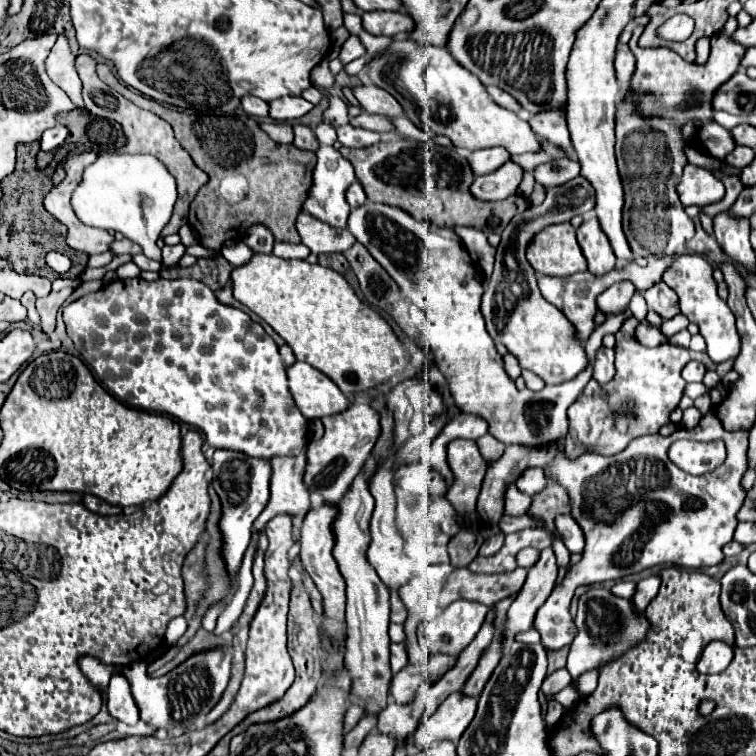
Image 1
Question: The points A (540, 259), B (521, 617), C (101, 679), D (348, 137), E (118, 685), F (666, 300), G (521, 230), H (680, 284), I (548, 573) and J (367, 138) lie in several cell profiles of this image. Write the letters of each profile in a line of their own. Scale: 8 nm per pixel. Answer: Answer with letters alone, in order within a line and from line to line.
A
B I
C
D J
E
F
G
H

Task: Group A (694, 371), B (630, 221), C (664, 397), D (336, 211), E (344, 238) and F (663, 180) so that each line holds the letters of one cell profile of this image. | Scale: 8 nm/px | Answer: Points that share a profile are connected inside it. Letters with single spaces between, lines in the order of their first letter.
A
B F
C
D
E

